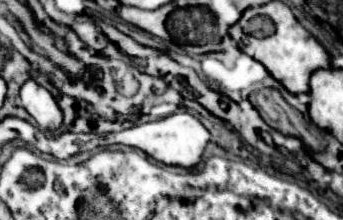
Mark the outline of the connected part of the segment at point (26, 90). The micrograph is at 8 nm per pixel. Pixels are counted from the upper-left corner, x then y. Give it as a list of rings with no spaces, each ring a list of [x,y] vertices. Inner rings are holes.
[[[26,81],[20,89],[20,99],[24,109],[36,119],[42,131],[54,131],[62,125],[62,111],[50,91],[40,87],[36,81]]]

